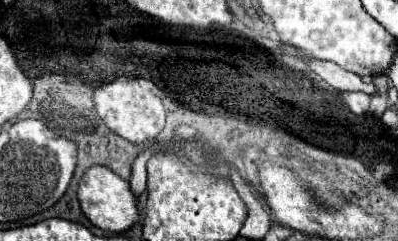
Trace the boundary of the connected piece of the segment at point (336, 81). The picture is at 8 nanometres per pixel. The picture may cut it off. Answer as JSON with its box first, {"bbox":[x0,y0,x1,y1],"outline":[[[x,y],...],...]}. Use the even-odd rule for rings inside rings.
{"bbox":[303,59,375,95],"outline":[[[311,59],[311,61],[303,61],[313,73],[317,73],[323,81],[327,81],[331,87],[339,89],[339,91],[365,91],[369,95],[375,93],[375,85],[373,83],[363,83],[359,75],[339,67],[333,61],[319,61],[319,59]]]}

